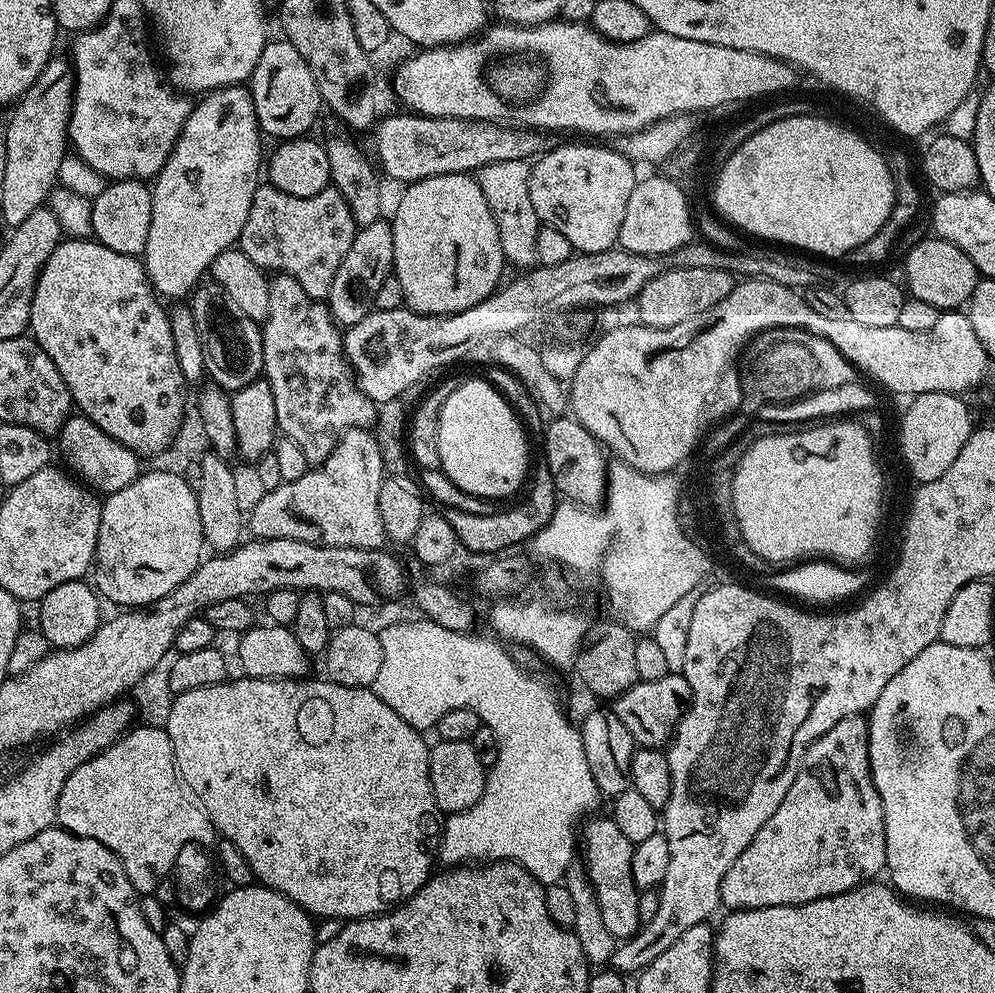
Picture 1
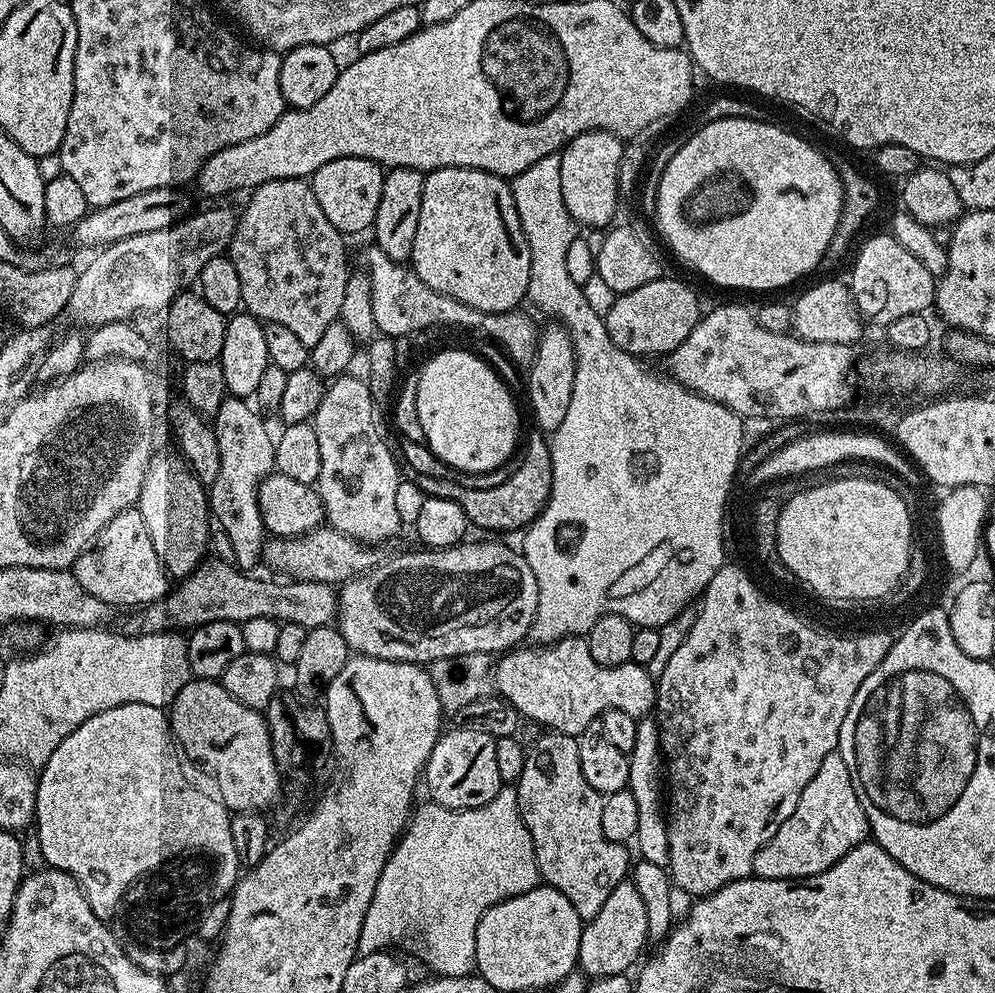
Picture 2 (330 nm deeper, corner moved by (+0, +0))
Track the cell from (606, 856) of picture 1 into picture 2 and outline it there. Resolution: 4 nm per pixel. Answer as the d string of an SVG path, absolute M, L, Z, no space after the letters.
M551 730L543 734L527 749L522 774L514 785L518 806L534 842L541 881L564 894L587 922L602 910L614 886L629 875L629 849L602 834L604 797L582 774L577 737Z

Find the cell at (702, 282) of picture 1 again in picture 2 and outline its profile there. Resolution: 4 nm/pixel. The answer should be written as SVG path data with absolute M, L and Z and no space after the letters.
M661 278L646 286L638 286L638 290L619 293L603 318L606 330L616 345L637 358L645 358L648 355L663 357L674 351L690 330L694 330L701 315L700 300L690 285L680 280Z

